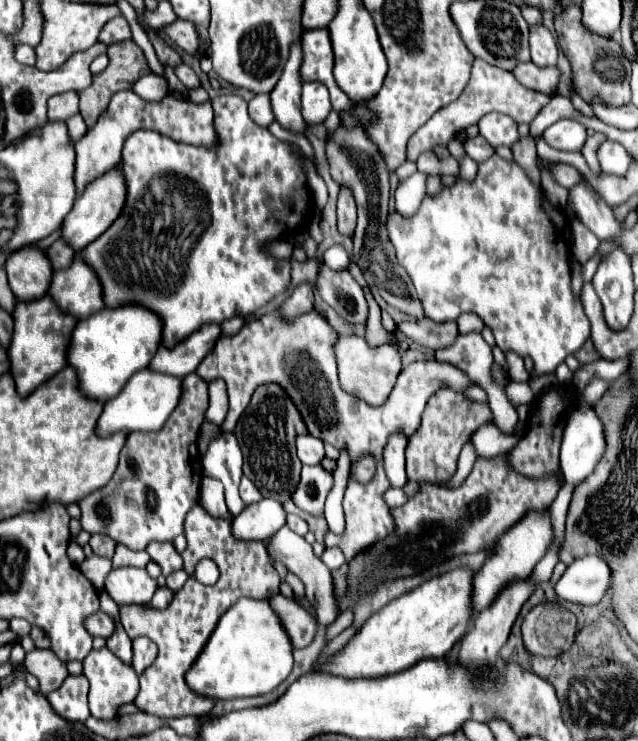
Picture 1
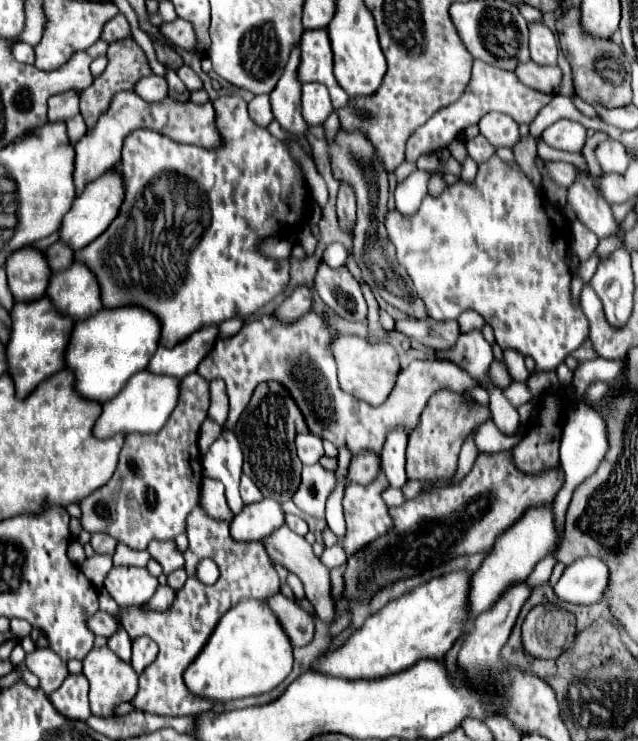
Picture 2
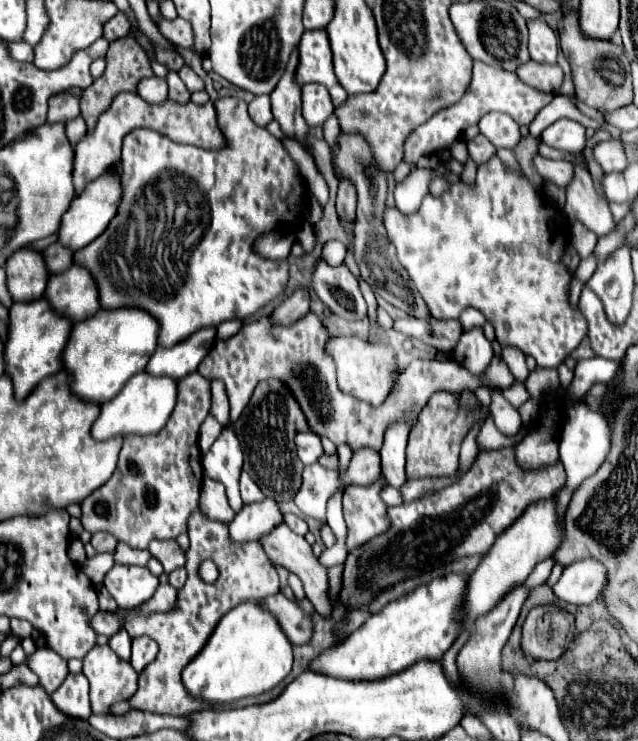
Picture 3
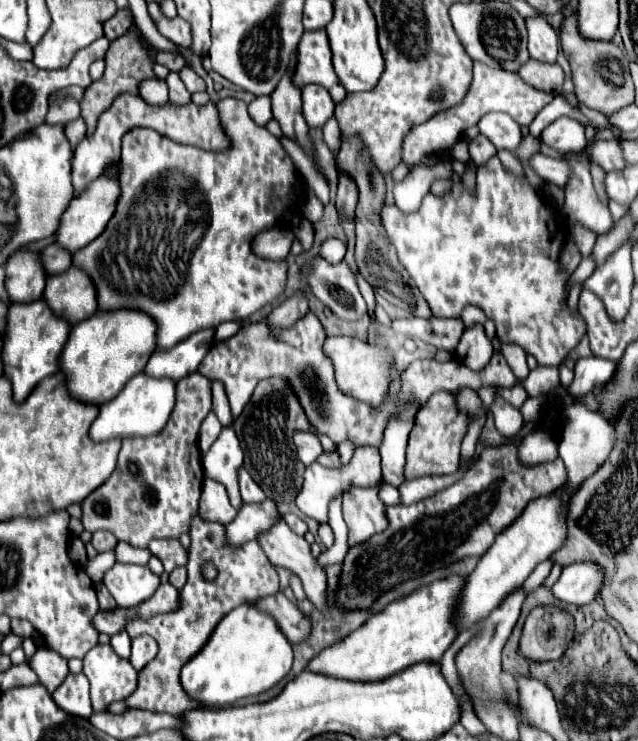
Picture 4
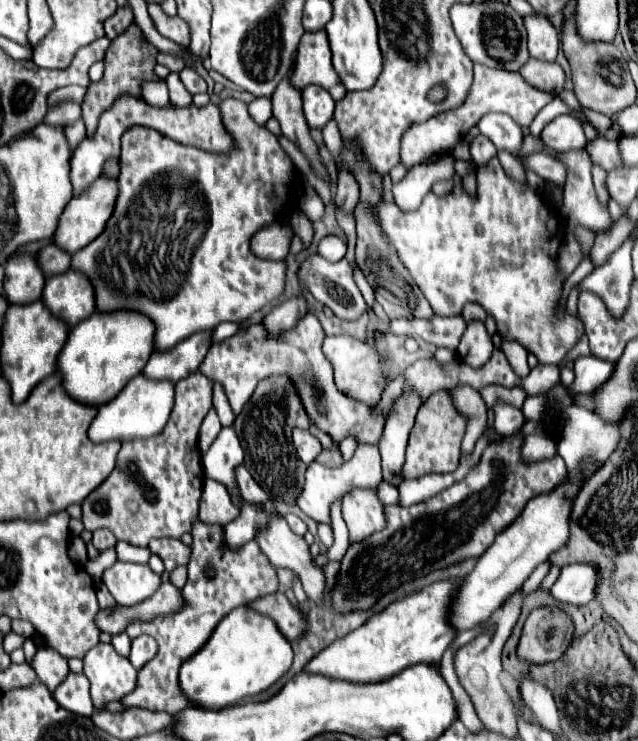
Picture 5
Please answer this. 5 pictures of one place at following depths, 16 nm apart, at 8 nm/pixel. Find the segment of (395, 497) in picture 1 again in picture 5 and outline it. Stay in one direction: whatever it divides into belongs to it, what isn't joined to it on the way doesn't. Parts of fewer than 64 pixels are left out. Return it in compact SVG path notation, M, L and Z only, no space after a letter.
M382 480L378 484L376 492L378 492L378 498L382 500L382 504L396 504L398 502L398 490L396 490L396 486L392 486L386 480Z

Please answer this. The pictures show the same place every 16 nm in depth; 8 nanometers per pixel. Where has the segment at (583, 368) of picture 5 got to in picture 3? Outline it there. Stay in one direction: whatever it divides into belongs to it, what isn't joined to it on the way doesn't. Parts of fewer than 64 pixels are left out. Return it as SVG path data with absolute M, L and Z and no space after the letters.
M604 358L578 360L574 368L574 398L582 398L594 384L612 382L618 374L620 362L610 362Z

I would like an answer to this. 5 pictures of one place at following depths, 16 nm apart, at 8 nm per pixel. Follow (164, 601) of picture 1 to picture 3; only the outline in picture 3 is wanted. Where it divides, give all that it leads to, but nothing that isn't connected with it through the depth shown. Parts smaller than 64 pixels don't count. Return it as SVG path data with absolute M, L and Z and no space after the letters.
M160 584L156 594L140 606L140 612L144 612L144 616L150 616L152 612L170 612L170 608L176 608L176 594L178 590L170 584Z

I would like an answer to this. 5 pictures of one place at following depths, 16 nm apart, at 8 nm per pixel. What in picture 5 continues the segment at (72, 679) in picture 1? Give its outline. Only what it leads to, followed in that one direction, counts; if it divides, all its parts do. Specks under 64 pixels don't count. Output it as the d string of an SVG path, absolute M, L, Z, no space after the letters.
M70 672L66 680L54 690L54 698L62 708L70 710L72 714L80 714L80 716L94 714L92 698L88 692L88 678L84 674Z

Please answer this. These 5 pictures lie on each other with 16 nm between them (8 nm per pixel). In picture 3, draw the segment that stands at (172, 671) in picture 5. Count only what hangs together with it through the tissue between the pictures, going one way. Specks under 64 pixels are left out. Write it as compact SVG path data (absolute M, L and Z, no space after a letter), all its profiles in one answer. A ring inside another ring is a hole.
M196 510L194 516L190 516L188 536L190 536L190 548L186 552L188 577L178 594L176 608L166 614L142 616L134 612L126 616L124 629L131 638L147 634L160 646L158 656L140 672L138 692L134 692L132 700L128 700L132 708L140 708L156 714L172 714L172 716L184 716L188 712L208 708L208 704L190 698L190 694L184 690L180 682L182 668L202 650L202 646L214 632L220 618L228 614L234 606L242 604L244 600L262 600L280 590L276 568L264 554L260 542L254 540L244 544L232 544L228 540L226 524L204 518L200 510ZM204 560L212 560L220 572L214 584L206 584L200 578L200 564Z

